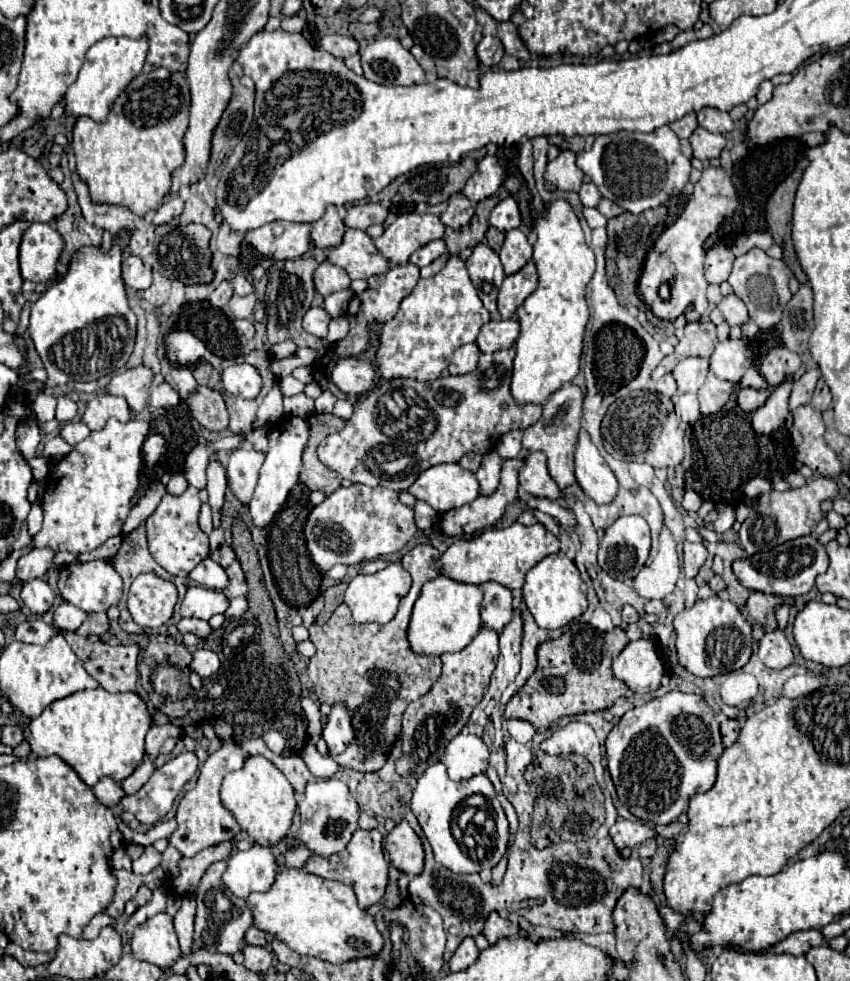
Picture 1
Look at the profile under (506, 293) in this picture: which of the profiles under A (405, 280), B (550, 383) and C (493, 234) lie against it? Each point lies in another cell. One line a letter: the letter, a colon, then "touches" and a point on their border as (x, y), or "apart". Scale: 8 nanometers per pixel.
A: apart
B: touches (533, 290)
C: apart

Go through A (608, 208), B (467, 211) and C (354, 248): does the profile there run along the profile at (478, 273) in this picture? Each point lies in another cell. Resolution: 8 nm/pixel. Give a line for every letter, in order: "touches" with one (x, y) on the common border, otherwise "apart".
A: apart
B: apart
C: apart

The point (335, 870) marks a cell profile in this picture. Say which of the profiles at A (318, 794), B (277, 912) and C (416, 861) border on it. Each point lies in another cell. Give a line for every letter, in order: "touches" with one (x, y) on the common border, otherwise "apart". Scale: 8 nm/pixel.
A: touches (337, 852)
B: touches (340, 882)
C: touches (384, 852)

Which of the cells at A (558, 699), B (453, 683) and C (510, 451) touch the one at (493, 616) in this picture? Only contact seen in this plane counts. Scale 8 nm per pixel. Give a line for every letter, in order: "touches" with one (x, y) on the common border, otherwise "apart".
A: apart
B: touches (491, 628)
C: apart

